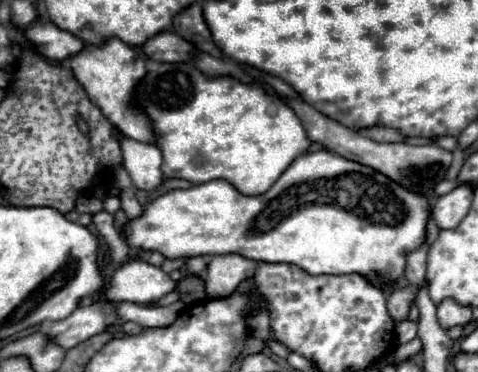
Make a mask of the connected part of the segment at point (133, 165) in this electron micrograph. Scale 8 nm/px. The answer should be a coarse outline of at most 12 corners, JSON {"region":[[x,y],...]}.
{"region":[[117,133],[133,185],[155,191],[165,175],[155,145]]}

